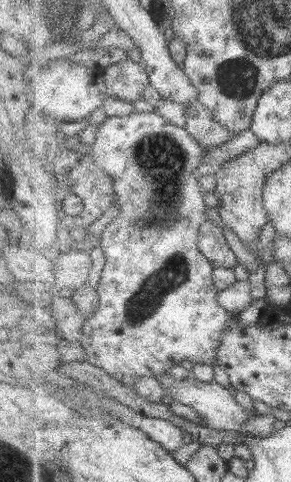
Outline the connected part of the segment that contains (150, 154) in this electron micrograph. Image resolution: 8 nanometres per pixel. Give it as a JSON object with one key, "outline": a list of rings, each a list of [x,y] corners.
{"outline":[[[155,112],[131,113],[123,117],[109,117],[104,123],[98,126],[97,136],[93,144],[91,144],[91,156],[93,160],[95,160],[101,168],[104,168],[108,172],[108,175],[111,175],[114,180],[114,191],[116,192],[116,201],[119,205],[119,211],[118,214],[109,221],[102,235],[101,248],[103,252],[105,252],[107,261],[97,285],[100,296],[100,306],[99,310],[97,310],[97,314],[93,314],[91,318],[87,318],[82,337],[80,338],[80,344],[86,352],[85,359],[91,365],[102,369],[108,375],[134,391],[135,380],[137,380],[138,377],[162,377],[163,374],[167,373],[171,368],[175,368],[175,366],[179,365],[179,362],[183,362],[183,360],[188,360],[194,364],[218,365],[217,350],[219,350],[219,346],[223,344],[223,334],[225,334],[225,330],[227,330],[227,324],[229,324],[229,321],[233,320],[233,318],[237,318],[237,314],[233,314],[219,305],[220,290],[214,283],[215,266],[203,252],[201,252],[198,243],[200,226],[209,220],[205,213],[203,189],[201,189],[197,179],[193,177],[193,170],[201,166],[201,158],[205,156],[206,149],[202,144],[199,144],[199,141],[190,135],[190,132],[187,132],[185,126],[176,126],[169,121],[169,118],[163,118],[161,114],[155,114]]]}

